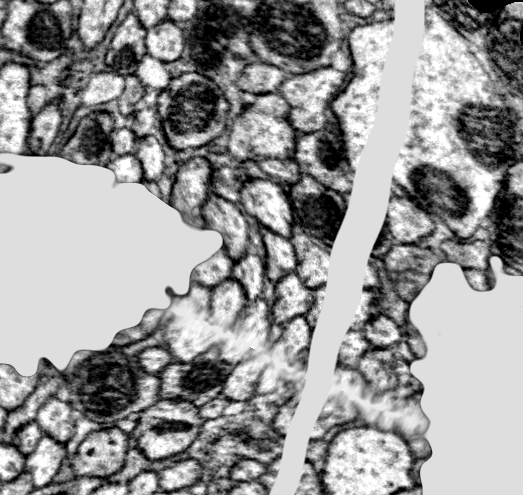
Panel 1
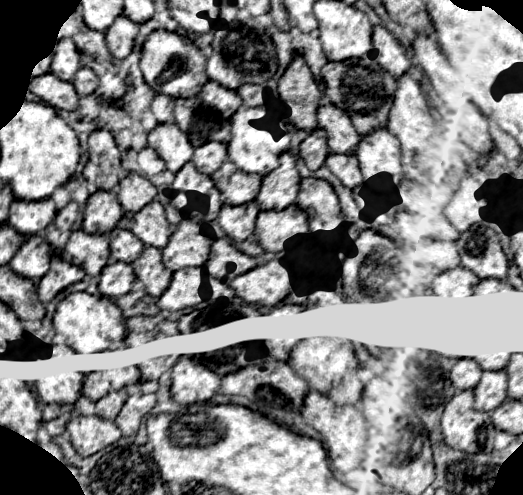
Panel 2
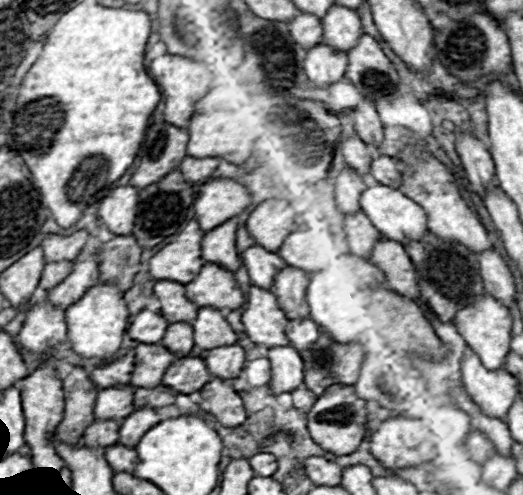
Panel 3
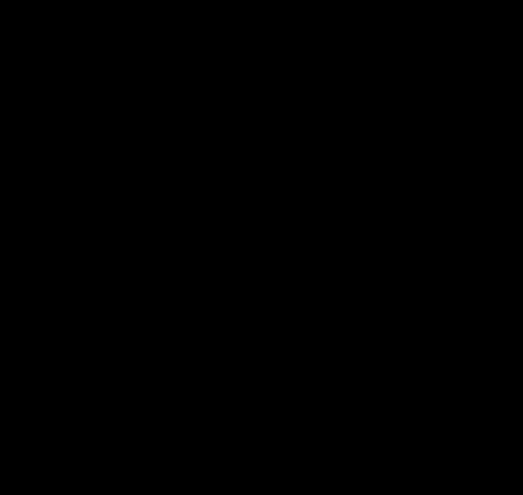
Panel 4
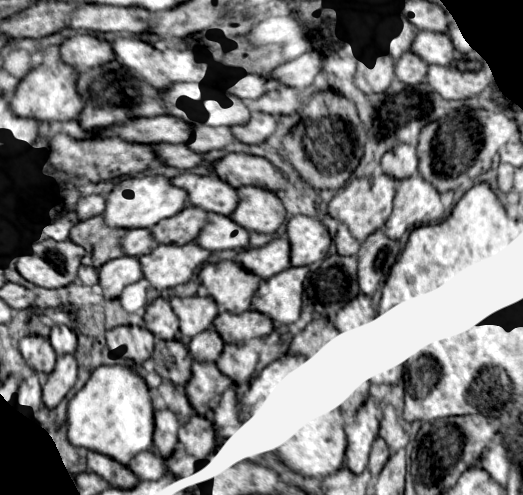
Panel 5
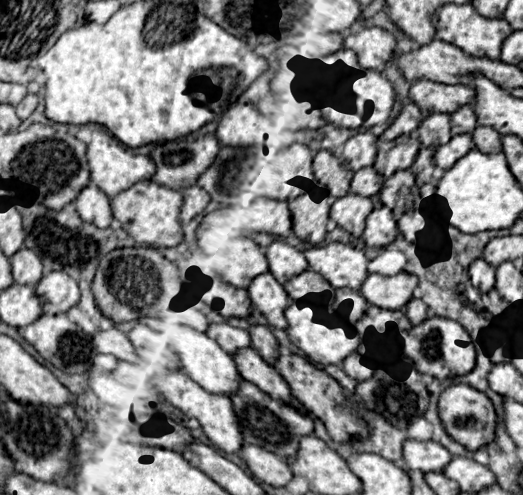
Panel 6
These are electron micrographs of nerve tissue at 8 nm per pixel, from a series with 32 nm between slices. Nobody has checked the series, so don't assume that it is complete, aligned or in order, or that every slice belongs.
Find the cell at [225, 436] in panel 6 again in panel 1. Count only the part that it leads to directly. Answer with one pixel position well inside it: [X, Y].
[89, 150]

